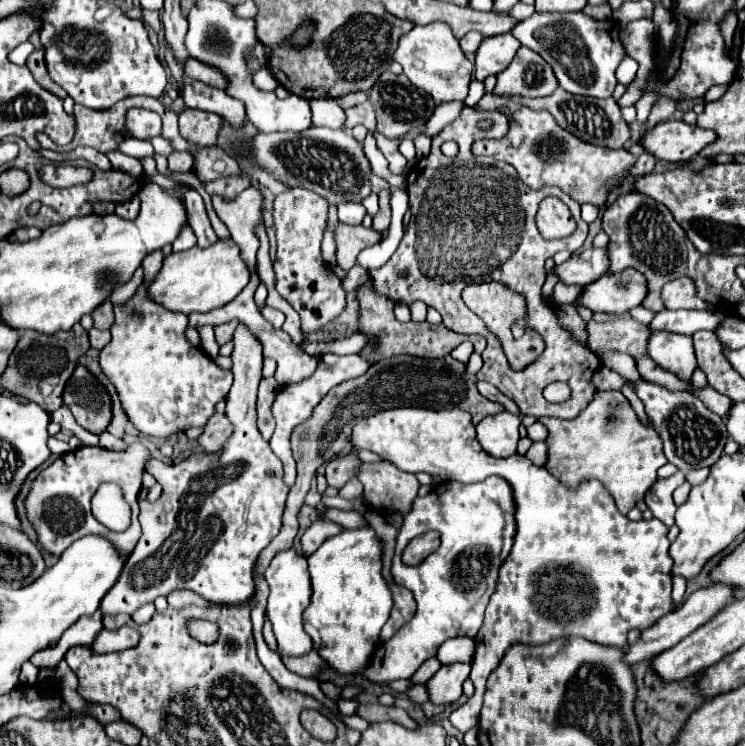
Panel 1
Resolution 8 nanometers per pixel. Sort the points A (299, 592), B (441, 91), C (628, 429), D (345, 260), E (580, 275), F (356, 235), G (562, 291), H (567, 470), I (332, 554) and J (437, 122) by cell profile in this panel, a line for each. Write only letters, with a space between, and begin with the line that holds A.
A
B
C H
D F
E
G
I
J

